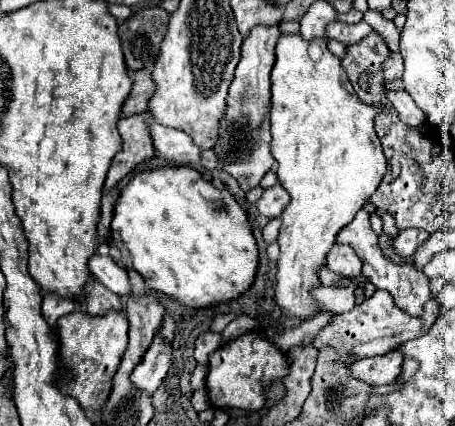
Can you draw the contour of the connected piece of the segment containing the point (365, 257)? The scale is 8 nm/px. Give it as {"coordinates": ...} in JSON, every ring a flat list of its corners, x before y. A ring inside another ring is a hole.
{"coordinates":[[359,209,355,219,337,233,337,243,345,243,345,245,351,245,355,249,355,253,363,261,363,275,375,287,387,289,393,295,393,299,395,299,395,303,401,311,405,311,413,317,423,315,423,305,431,299,429,279,423,275,423,271,417,271,413,265,397,265,397,263,391,263,389,259,383,257,383,253,379,249,379,243,377,243,377,235,369,225,369,213,365,209]]}

